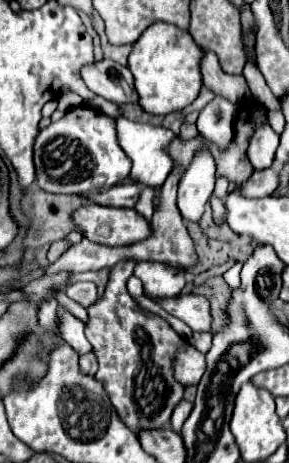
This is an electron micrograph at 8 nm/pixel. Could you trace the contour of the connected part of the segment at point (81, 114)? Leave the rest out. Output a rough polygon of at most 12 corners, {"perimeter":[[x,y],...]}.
{"perimeter":[[77,106],[35,138],[37,186],[85,194],[125,180],[115,120]]}

